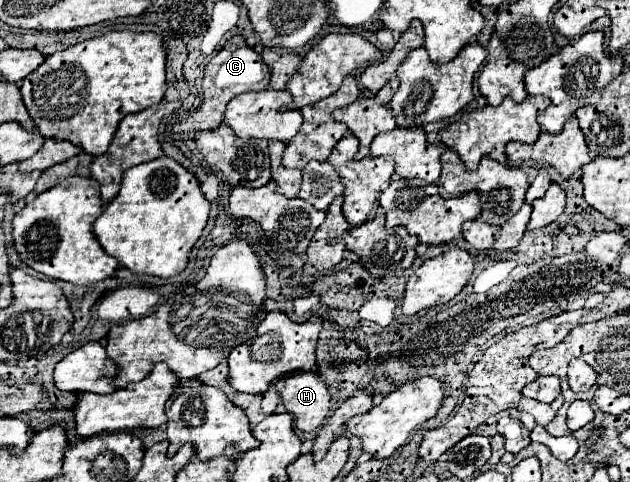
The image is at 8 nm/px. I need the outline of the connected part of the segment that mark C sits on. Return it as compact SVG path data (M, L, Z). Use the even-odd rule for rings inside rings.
M241 35L231 37L225 47L207 63L205 67L205 77L203 77L203 103L197 107L195 115L193 115L193 129L201 131L201 129L213 129L219 127L223 121L223 113L225 107L229 103L229 99L233 99L239 93L245 91L263 91L269 87L269 79L271 79L271 69L269 65L263 63L261 55L255 53Z

